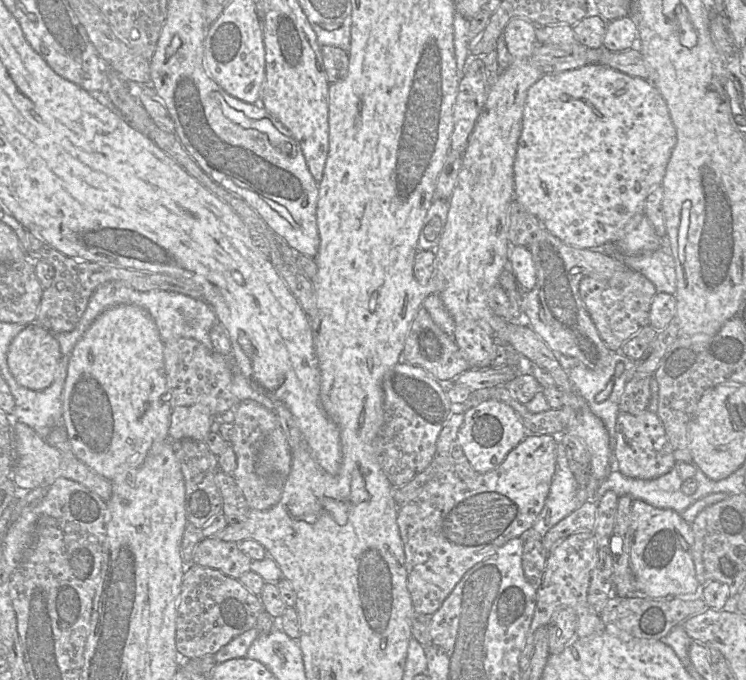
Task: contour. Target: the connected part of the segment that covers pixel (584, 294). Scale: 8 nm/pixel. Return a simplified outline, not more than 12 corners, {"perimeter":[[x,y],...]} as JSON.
{"perimeter":[[634,270],[578,291],[602,341],[620,351],[649,325],[654,285]]}

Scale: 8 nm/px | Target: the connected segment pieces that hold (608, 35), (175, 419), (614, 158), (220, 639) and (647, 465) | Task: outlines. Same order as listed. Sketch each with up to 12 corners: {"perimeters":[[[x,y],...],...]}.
{"perimeters":[[[630,17],[607,22],[603,48],[639,51],[638,29]],[[201,404],[171,411],[169,438],[205,441],[214,419]],[[591,63],[527,92],[514,199],[605,249],[676,130],[646,79]],[[186,566],[181,659],[214,655],[254,628],[258,595],[217,569]],[[649,410],[619,412],[614,469],[654,479],[677,463]]]}

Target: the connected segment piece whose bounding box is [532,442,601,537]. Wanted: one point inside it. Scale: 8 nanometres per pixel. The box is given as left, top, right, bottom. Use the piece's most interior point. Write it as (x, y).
(565, 496)

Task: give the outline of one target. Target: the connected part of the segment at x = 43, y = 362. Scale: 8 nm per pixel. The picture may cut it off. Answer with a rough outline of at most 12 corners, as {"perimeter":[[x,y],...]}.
{"perimeter":[[28,324],[12,340],[7,364],[16,382],[44,390],[57,374],[55,334]]}

